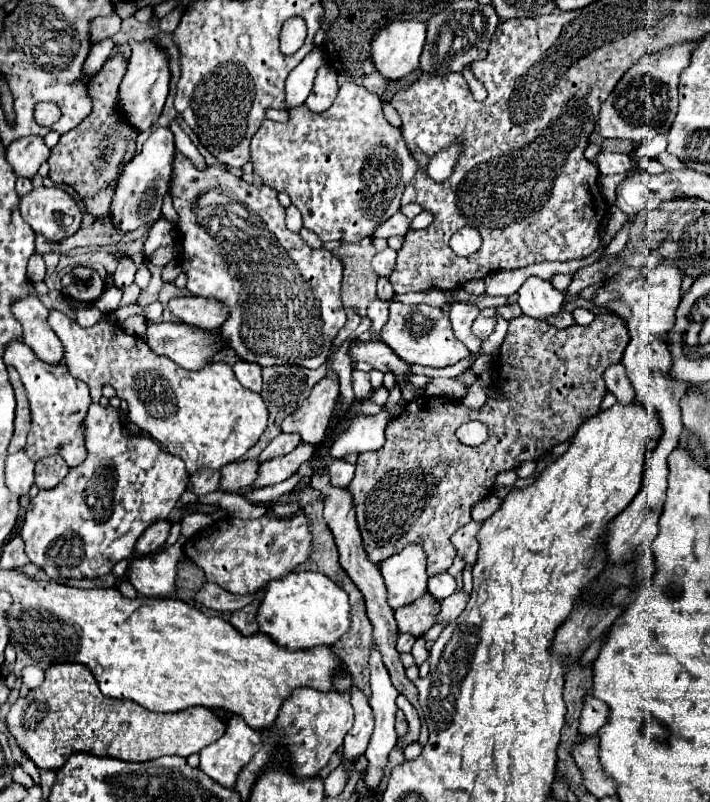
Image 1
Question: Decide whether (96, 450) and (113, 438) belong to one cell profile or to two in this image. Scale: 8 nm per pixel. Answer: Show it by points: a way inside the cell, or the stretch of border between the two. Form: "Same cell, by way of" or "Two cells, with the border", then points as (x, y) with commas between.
Same cell, by way of (104, 443)

